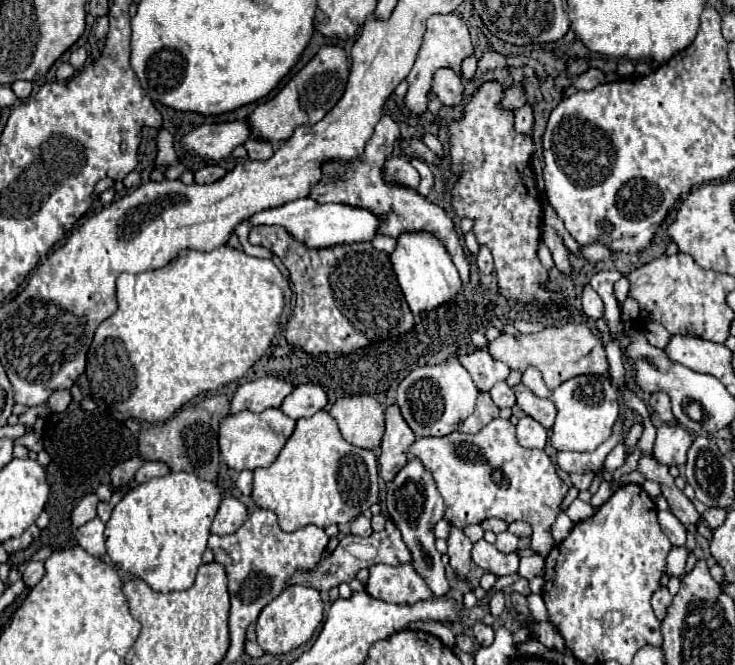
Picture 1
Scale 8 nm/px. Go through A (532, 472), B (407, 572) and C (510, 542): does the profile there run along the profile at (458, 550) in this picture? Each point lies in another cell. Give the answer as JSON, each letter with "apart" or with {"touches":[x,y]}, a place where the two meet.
{"A":{"touches":[456,526]},"B":"apart","C":"apart"}

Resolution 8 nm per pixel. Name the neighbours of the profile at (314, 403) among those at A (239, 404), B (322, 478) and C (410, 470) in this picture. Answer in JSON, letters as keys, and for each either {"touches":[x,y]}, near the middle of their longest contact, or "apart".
{"A":{"touches":[287,396]},"B":{"touches":[310,416]},"C":"apart"}

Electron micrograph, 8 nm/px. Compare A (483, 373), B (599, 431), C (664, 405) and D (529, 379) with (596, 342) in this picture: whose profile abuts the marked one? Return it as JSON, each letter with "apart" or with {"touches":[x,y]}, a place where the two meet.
{"A":{"touches":[497,358]},"B":{"touches":[577,376]},"C":"apart","D":{"touches":[540,374]}}

